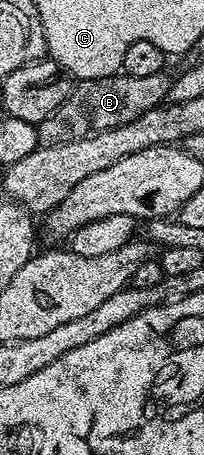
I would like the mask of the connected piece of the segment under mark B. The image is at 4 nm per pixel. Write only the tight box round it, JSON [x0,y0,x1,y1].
[37,71,171,145]

